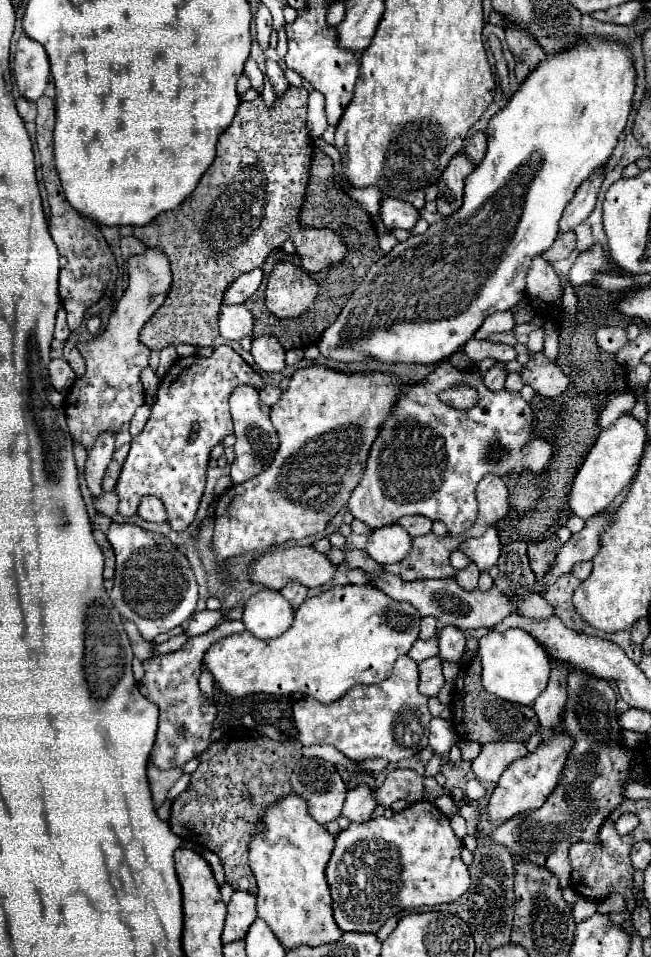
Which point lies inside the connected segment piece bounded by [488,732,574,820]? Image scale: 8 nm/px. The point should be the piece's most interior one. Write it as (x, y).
(526, 784)

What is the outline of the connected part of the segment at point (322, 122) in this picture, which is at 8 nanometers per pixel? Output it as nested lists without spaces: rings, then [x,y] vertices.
[[[313,90],[308,97],[306,128],[310,136],[316,140],[316,138],[322,138],[326,126],[328,122],[324,114],[324,96],[317,90]]]

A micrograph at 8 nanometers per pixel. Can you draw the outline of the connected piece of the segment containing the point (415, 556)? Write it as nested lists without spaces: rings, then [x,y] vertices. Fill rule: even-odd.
[[[432,532],[412,538],[412,550],[400,562],[400,576],[404,580],[452,578],[456,570],[450,566],[448,556],[460,546],[462,540],[462,536],[436,536]]]

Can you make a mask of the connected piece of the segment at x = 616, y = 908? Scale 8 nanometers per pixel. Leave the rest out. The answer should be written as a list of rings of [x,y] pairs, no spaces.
[[[612,894],[598,902],[598,912],[624,912],[624,910],[626,910],[626,904],[620,894]]]

